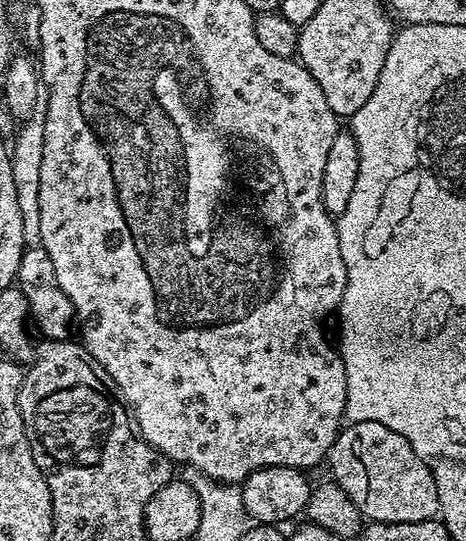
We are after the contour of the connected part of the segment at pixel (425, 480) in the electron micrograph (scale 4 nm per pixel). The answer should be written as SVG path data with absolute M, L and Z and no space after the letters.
M375 420L348 423L329 449L328 466L333 473L330 474L332 481L343 488L347 496L351 496L362 519L369 522L418 522L438 517L437 489L430 463L420 458L415 448L411 448L411 444L399 436L399 432L391 432L387 424L375 424Z

